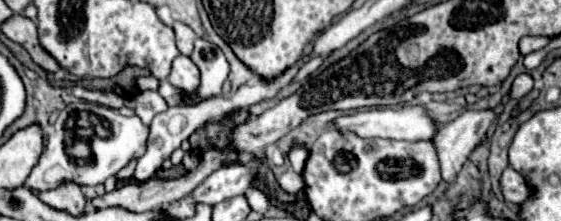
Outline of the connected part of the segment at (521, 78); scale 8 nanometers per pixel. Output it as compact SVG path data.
M523 72L523 74L519 74L519 76L513 80L511 90L509 90L509 98L521 100L525 94L531 92L531 88L533 88L533 78L531 78L529 72Z

